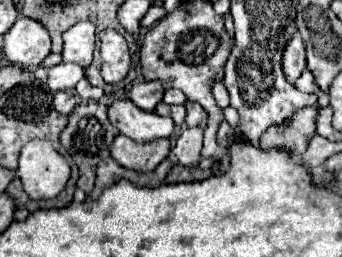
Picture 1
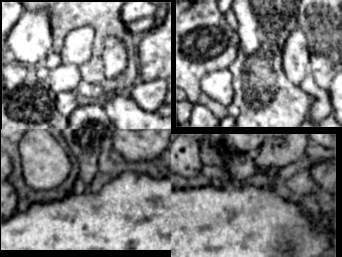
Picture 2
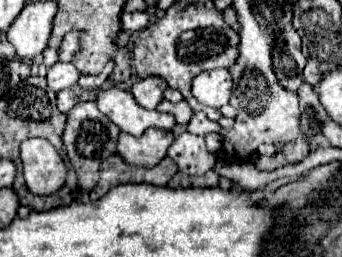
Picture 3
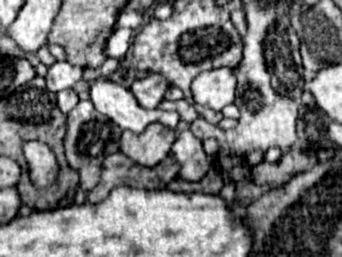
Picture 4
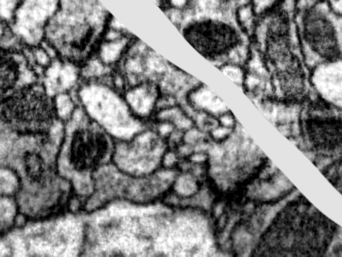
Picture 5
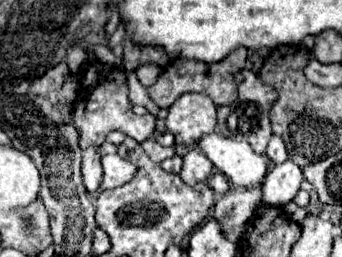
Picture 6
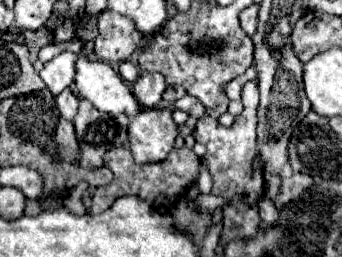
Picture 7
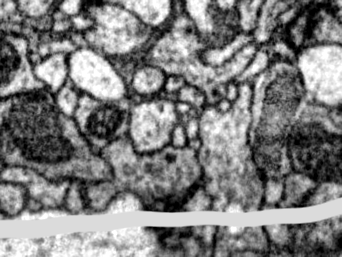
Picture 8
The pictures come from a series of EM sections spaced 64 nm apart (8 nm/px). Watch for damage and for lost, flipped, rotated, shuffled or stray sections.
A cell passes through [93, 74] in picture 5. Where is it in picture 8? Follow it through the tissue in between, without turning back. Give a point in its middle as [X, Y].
[118, 33]

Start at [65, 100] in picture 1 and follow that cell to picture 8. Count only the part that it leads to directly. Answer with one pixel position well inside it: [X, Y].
[67, 98]

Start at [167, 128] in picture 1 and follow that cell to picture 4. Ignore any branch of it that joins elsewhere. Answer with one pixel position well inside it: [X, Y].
[117, 102]

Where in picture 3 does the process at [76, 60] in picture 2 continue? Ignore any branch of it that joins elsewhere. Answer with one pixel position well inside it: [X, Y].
[67, 50]

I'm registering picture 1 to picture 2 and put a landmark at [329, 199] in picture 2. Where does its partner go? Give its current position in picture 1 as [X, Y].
[335, 194]

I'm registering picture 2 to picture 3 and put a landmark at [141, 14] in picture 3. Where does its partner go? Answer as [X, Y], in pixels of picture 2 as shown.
[142, 16]

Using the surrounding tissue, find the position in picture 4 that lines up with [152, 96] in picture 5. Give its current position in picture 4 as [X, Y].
[159, 87]

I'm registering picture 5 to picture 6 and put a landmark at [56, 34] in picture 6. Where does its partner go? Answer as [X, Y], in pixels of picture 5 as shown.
[275, 237]

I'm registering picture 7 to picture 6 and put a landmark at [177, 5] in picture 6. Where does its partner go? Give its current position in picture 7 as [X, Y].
[159, 252]

